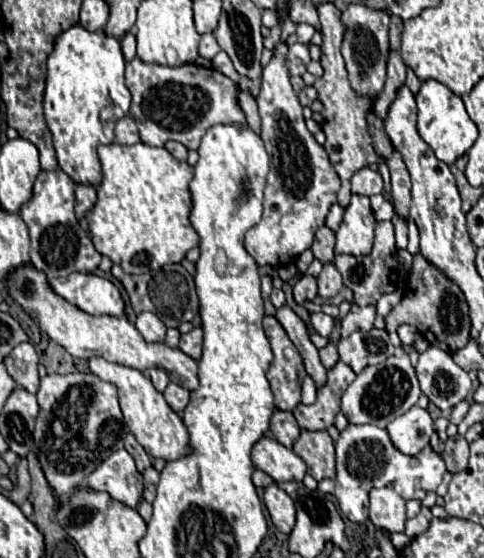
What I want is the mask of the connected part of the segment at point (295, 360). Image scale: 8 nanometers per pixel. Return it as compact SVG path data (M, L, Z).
M264 317L264 331L274 351L274 361L268 369L268 381L276 399L276 407L282 411L294 411L300 403L300 383L306 377L302 357L294 343L286 337L282 325L278 325L276 317Z

